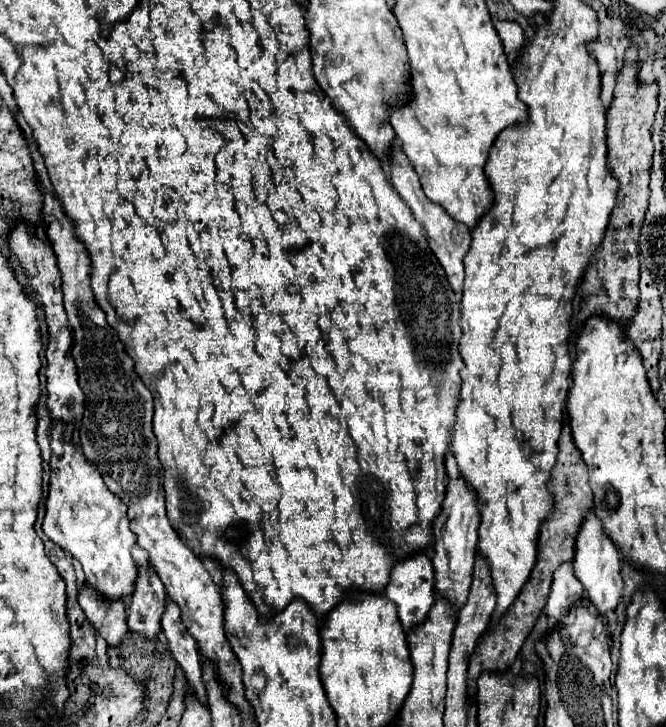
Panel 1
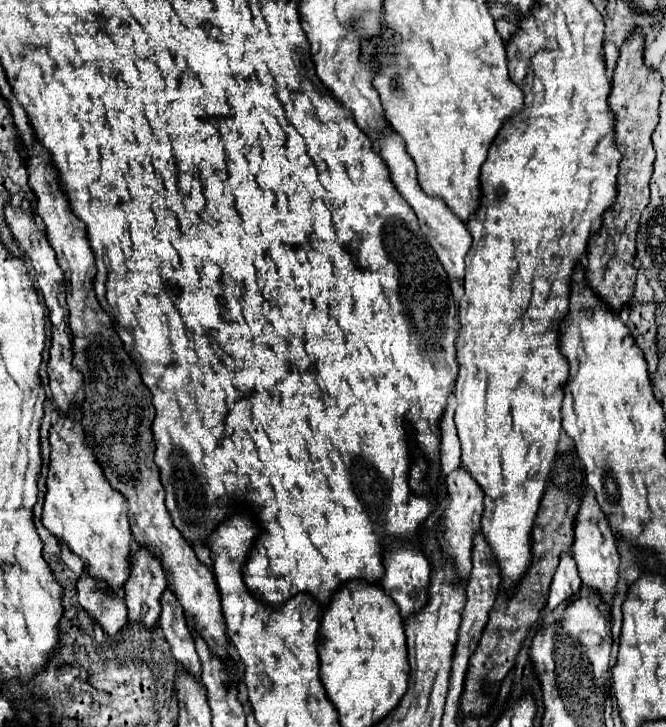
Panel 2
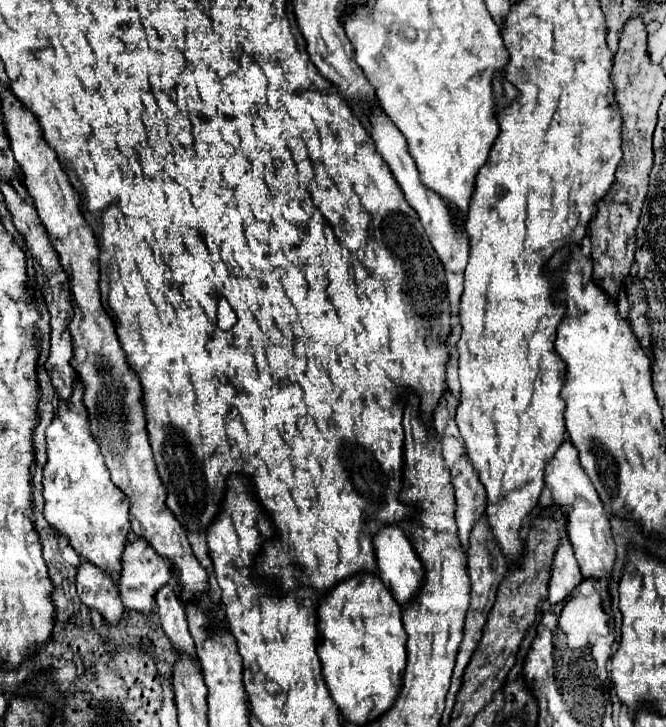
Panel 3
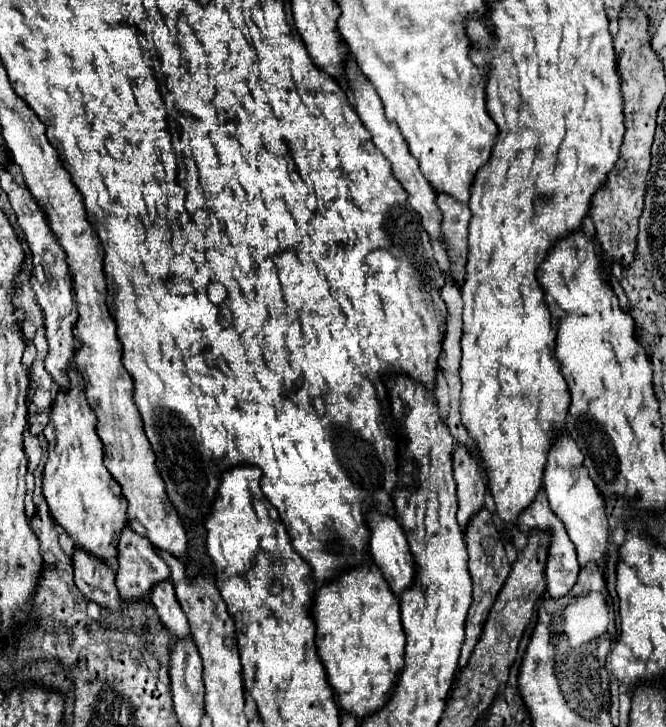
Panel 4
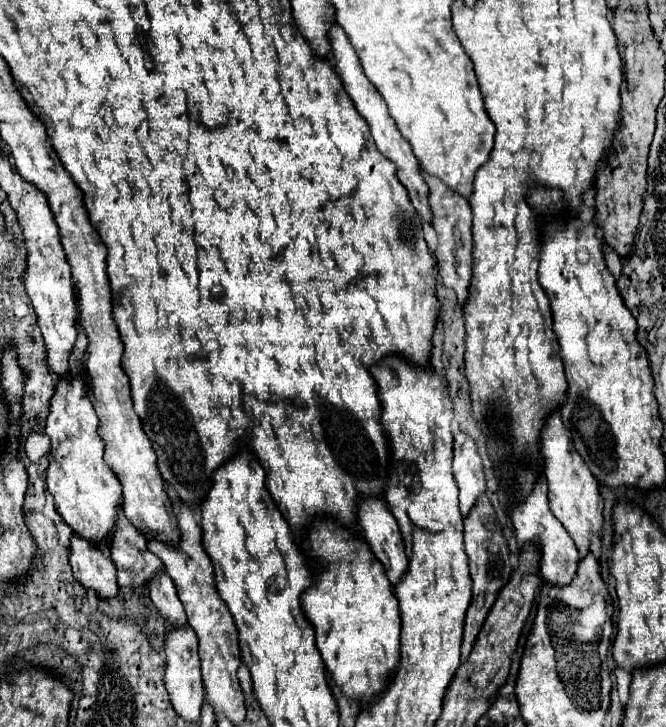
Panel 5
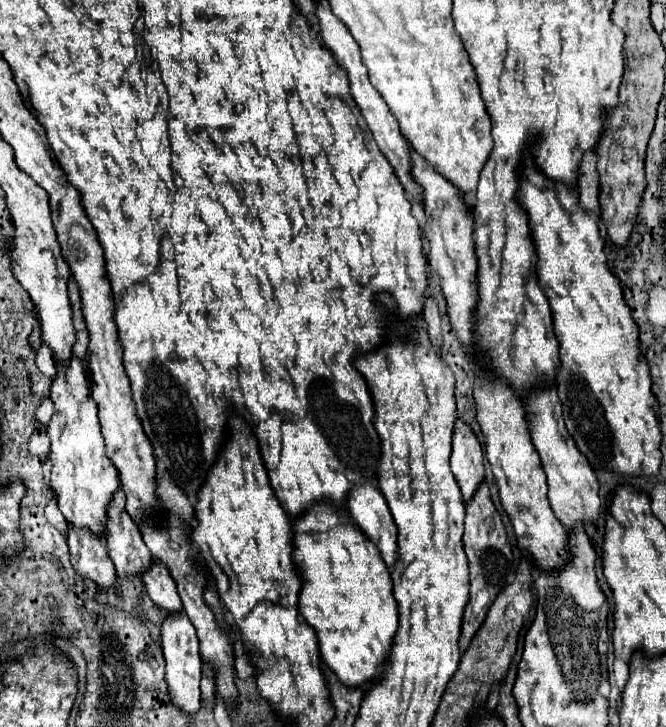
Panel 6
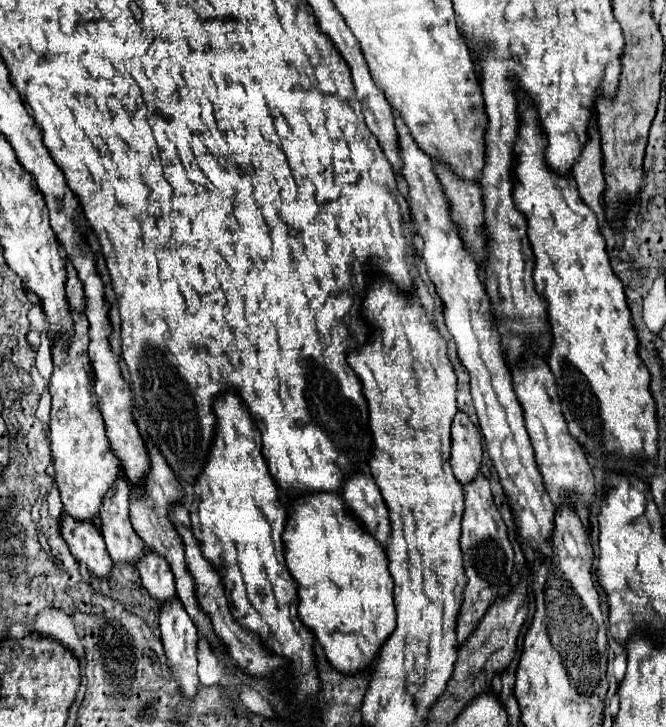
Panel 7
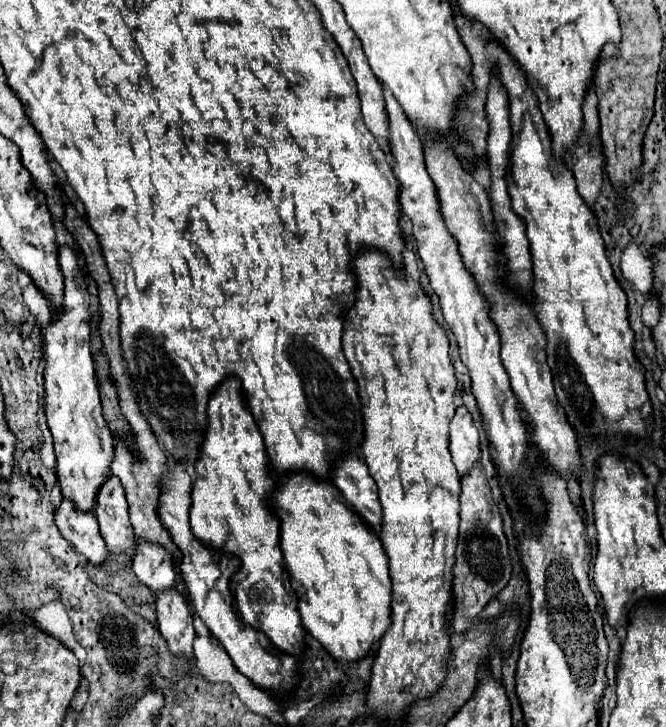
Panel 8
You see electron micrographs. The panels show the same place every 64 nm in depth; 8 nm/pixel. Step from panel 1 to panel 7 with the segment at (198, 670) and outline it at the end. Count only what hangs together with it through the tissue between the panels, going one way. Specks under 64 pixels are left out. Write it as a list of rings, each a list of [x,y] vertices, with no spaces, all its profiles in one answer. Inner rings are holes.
[[[146,550],[144,556],[136,562],[136,570],[140,574],[144,588],[150,592],[150,596],[158,598],[160,602],[172,600],[176,596],[174,574],[164,556],[152,550]]]

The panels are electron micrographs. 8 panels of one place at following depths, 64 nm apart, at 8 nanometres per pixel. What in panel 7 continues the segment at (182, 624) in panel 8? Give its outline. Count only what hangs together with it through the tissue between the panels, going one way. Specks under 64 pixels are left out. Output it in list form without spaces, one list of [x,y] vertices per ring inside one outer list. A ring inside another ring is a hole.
[[[178,598],[160,606],[160,632],[164,652],[172,668],[172,676],[178,680],[184,696],[194,698],[198,686],[196,674],[198,628],[190,620]]]

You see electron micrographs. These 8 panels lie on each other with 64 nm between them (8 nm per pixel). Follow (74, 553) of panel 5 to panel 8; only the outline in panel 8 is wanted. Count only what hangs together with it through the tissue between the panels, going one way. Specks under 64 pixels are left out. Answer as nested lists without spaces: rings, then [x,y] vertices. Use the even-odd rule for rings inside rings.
[[[62,498],[60,506],[54,512],[54,522],[62,532],[62,536],[80,554],[84,554],[86,560],[90,560],[92,564],[100,564],[106,558],[108,550],[100,536],[96,516],[92,512],[80,512],[72,504],[72,500]]]

